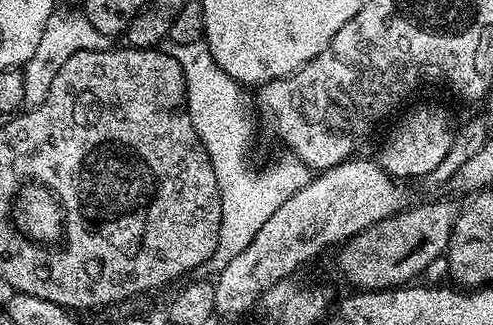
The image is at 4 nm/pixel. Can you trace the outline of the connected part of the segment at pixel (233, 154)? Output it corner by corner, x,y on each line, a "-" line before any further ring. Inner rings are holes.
203,40
194,44
178,44
174,47
174,57
184,73
186,80
186,100
194,132
202,140
214,168
214,176
220,189
222,204
222,224
220,242
214,248
210,259
213,271
218,272
258,236
258,228
294,196
314,176
303,160
291,152
284,152
277,162
269,164
265,170
252,170
248,163
248,153
252,150
252,141
256,138
256,122
248,111
248,102
244,99
245,87
236,82
210,56
210,48

